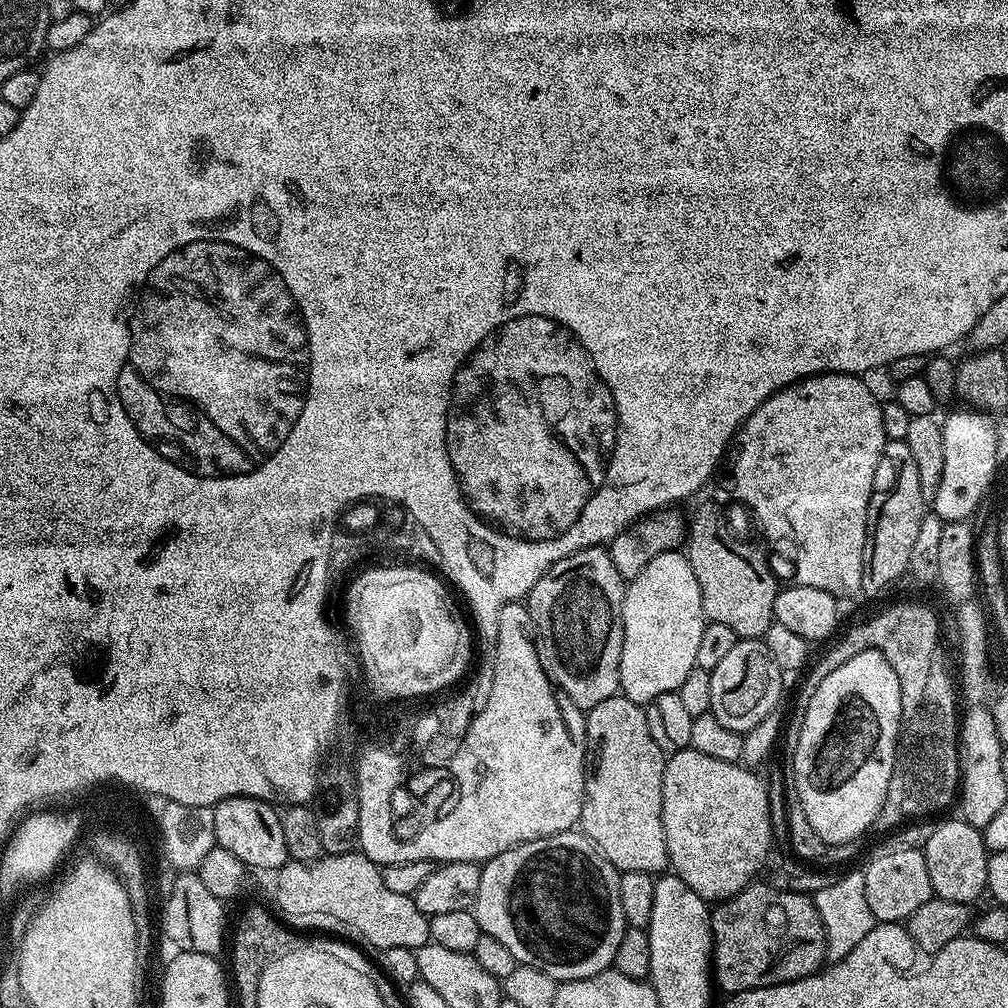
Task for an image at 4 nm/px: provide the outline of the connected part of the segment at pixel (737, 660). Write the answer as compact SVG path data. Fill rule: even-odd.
M737 639L736 645L724 656L723 662L718 662L710 672L710 706L714 718L741 734L748 732L762 718L773 715L777 711L776 703L784 692L785 673L780 671L778 662L770 658L770 650L763 639Z

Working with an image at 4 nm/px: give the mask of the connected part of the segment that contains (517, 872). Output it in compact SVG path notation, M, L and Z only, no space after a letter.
M580 830L559 832L506 850L480 869L474 909L483 935L498 938L514 954L517 964L546 970L557 982L590 978L615 965L618 946L626 931L622 901L618 898L620 873Z

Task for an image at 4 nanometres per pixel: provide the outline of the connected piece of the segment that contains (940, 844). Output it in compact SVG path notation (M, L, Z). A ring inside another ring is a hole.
M963 818L955 819L956 820L948 820L945 822L945 824L942 824L942 822L937 823L934 834L930 834L930 842L926 842L926 846L922 851L924 857L926 858L926 870L930 874L930 882L932 883L933 893L935 893L935 895L941 900L949 900L950 902L962 902L963 904L971 905L973 903L972 900L978 899L982 894L985 895L986 889L988 887L988 857L990 853L988 847L984 844L984 833L981 831L981 829L970 826L963 820Z

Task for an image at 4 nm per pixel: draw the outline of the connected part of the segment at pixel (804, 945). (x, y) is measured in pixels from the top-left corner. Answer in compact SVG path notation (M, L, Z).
M753 882L743 888L737 896L719 901L710 912L714 984L719 991L721 988L724 994L801 980L821 971L826 964L828 954L826 934L813 897L802 892L789 892L783 887L771 888L768 884L760 883Z

